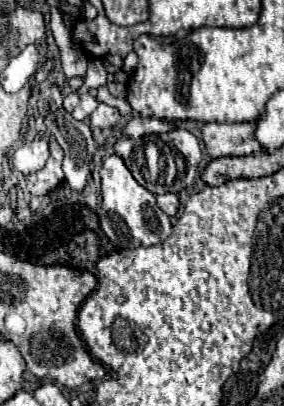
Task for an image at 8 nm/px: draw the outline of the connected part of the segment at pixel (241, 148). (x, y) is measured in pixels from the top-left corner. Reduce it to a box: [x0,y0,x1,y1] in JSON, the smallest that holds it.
[201,122,261,158]

